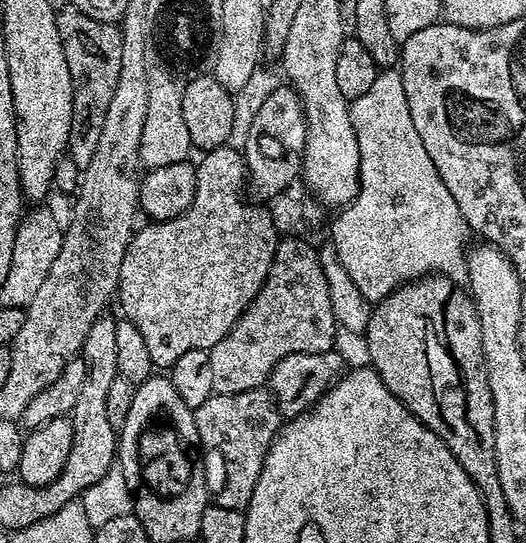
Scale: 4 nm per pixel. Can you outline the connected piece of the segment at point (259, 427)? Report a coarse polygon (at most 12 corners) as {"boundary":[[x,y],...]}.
{"boundary":[[272,392],[213,393],[194,414],[224,462],[214,502],[244,511],[282,426]]}

